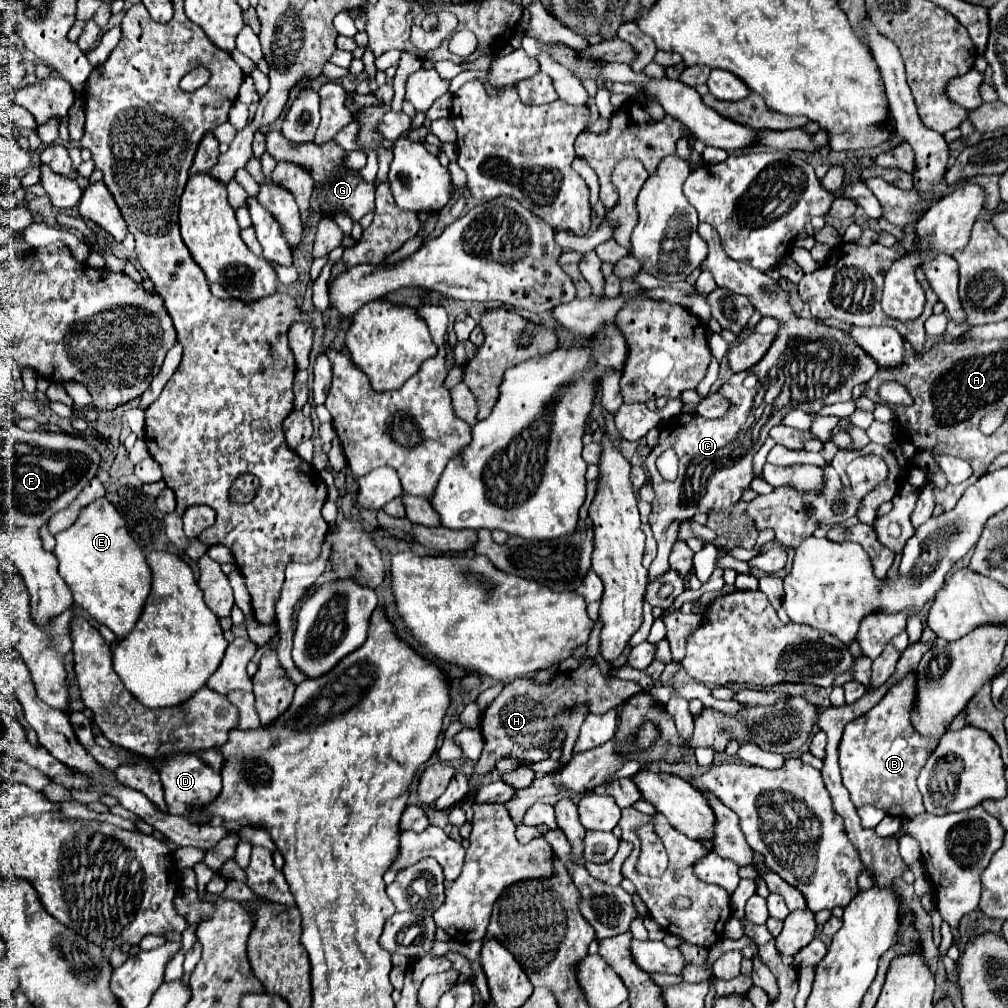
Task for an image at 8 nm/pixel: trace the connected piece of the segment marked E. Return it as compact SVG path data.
M103 497L85 507L79 519L69 529L57 533L55 539L59 573L69 585L75 603L97 623L109 627L117 641L125 639L133 631L151 591L151 569L141 547L129 535L123 517Z

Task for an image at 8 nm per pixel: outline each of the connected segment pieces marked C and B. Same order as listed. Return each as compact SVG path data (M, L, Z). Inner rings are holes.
M699 223L699 235L709 245L709 255L701 269L709 269L713 273L717 287L727 287L749 297L753 307L763 317L777 317L781 321L781 327L765 359L761 359L761 363L751 369L759 379L757 385L753 389L745 389L743 373L735 373L719 389L719 393L731 403L729 411L721 419L700 419L697 414L681 413L673 419L663 421L659 443L645 461L655 489L649 525L659 545L659 553L649 567L649 581L659 579L671 569L669 553L679 539L679 525L683 521L689 521L699 511L723 511L735 505L741 499L743 491L749 489L751 481L755 479L753 457L765 443L771 427L779 425L779 421L791 409L817 413L823 405L851 399L853 385L865 383L877 373L877 365L873 363L873 359L869 359L869 355L865 355L865 351L861 351L843 331L827 327L815 319L799 319L791 311L787 293L779 287L775 279L753 267L745 267L745 263L729 259L719 243L715 227ZM667 447L671 447L679 457L679 475L675 481L663 479L655 469L655 459Z
M909 671L885 693L877 707L853 719L845 727L839 743L839 767L843 785L857 807L863 803L877 803L877 807L887 815L899 819L913 819L925 811L921 793L917 789L917 775L923 769L927 757L937 749L941 735L921 737L915 731L911 725L915 697L917 675L915 671Z

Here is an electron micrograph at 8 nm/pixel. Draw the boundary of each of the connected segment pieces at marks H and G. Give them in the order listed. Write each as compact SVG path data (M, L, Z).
M579 667L573 671L563 671L559 673L553 683L549 685L535 685L531 679L519 679L511 681L501 695L481 713L481 735L485 741L483 753L479 763L475 765L473 777L469 781L471 793L477 789L477 785L491 773L495 767L495 761L503 757L525 757L533 761L543 761L549 759L549 753L553 749L559 749L565 733L559 729L559 723L555 721L555 715L573 709L577 703L589 703L589 713L607 713L609 709L617 707L625 699L637 695L637 691L643 691L637 683L633 681L623 681L623 679L607 679L601 675L599 667Z
M269 131L267 151L275 157L275 161L295 163L311 173L323 215L335 217L337 213L345 211L353 221L359 221L363 215L375 211L375 183L363 181L359 171L345 167L345 149L341 149L335 141L329 145L325 143L325 147L317 147L315 143L289 143L281 131Z

